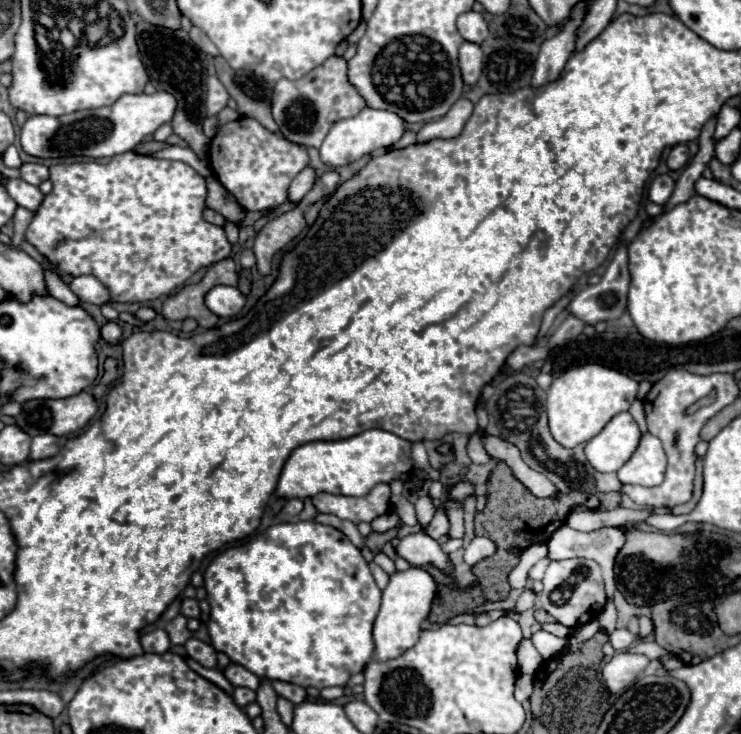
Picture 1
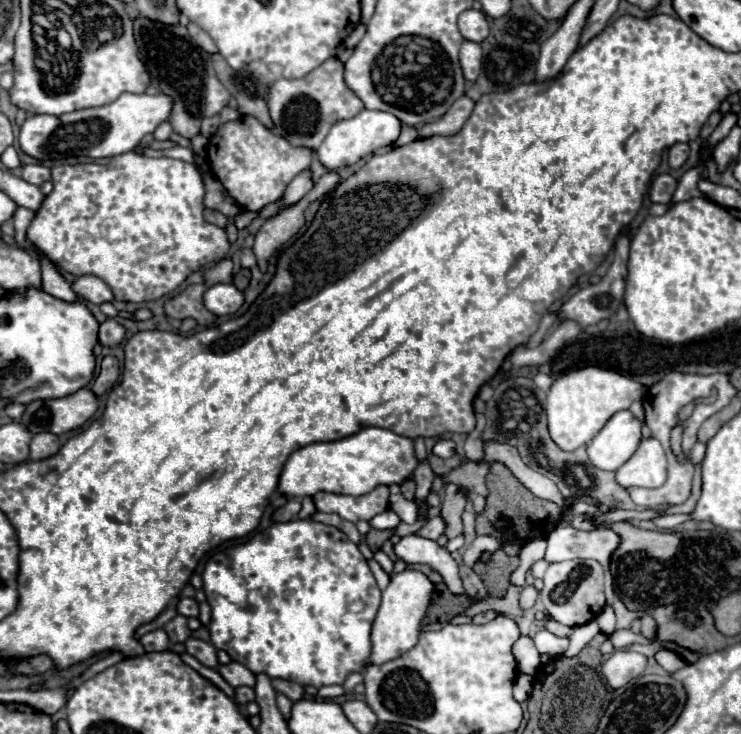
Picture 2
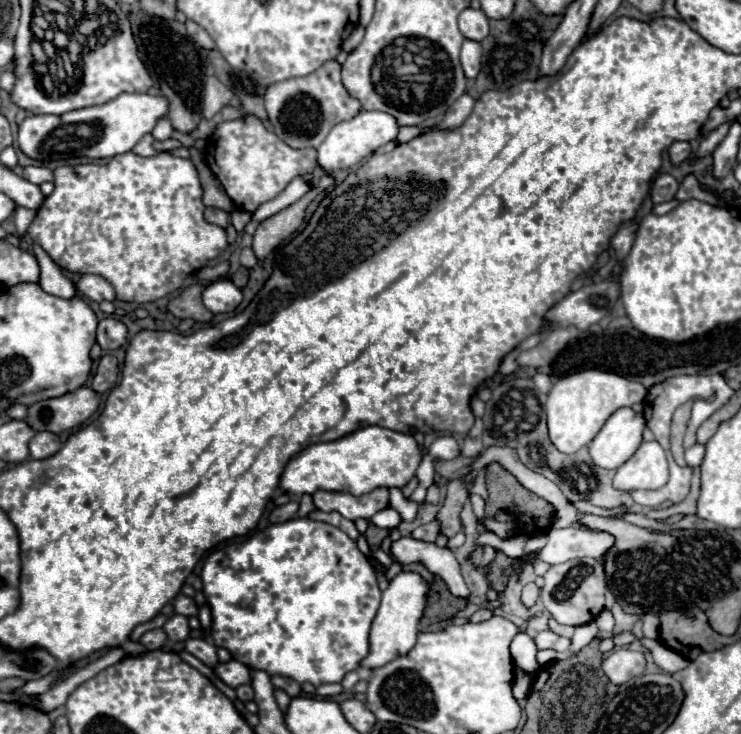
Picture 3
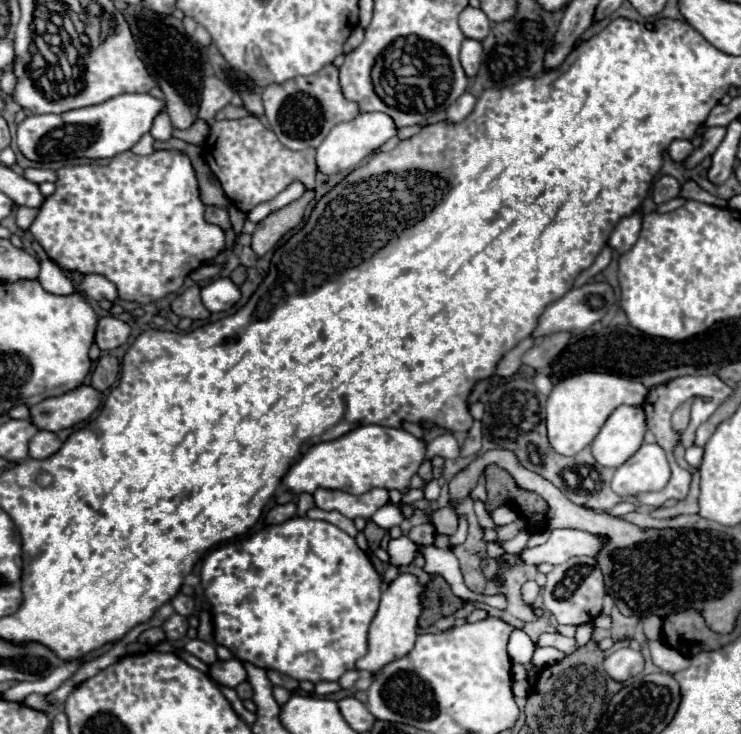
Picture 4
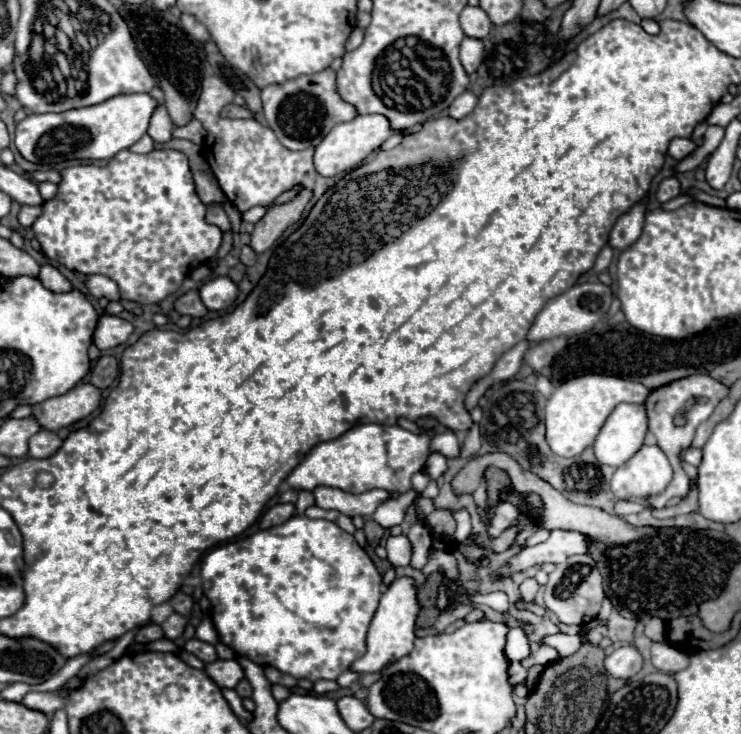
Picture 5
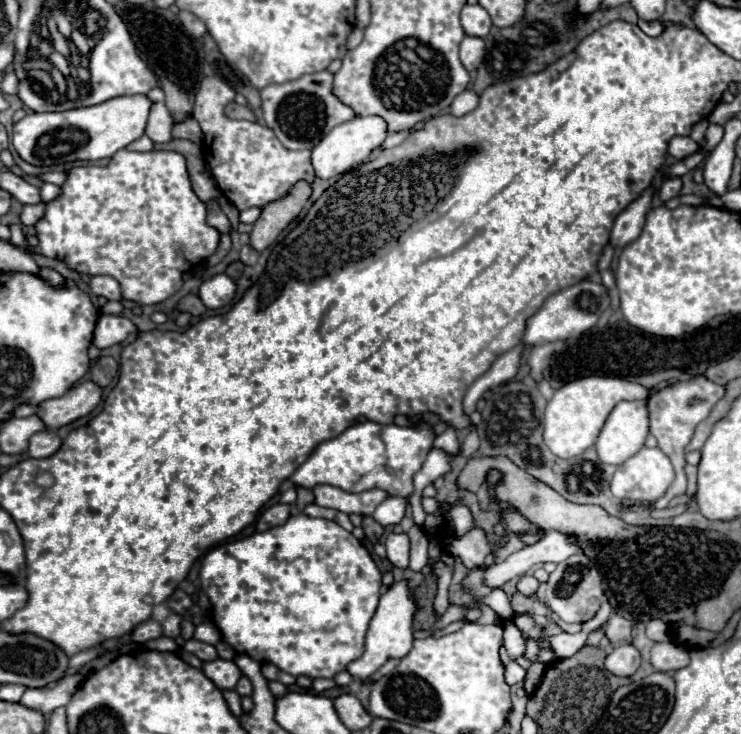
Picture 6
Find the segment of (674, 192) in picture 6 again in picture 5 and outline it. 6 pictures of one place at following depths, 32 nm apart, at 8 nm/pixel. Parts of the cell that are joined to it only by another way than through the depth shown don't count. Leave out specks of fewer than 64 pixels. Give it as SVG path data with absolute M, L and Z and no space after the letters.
M664 178L656 188L656 200L660 204L676 198L680 194L680 182L676 178Z

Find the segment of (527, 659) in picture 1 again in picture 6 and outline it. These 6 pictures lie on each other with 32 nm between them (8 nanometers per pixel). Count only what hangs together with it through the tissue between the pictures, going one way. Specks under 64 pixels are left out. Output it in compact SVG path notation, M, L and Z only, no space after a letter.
M504 622L504 646L506 652L512 660L522 658L526 652L526 638L522 636L522 632L512 624L512 622Z

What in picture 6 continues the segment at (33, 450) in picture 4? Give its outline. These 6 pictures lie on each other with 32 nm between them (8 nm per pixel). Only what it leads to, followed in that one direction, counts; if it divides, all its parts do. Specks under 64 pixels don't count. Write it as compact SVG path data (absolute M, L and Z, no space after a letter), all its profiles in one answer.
M42 430L42 432L36 432L36 434L30 438L28 456L30 456L30 458L48 458L48 456L52 456L60 446L62 446L62 440L58 438L56 432L52 432L52 430Z

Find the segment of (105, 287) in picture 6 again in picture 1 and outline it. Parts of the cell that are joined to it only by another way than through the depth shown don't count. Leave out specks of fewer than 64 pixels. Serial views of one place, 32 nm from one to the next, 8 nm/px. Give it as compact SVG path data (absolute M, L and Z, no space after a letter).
M78 276L78 278L72 278L72 282L68 286L80 298L80 302L102 306L102 304L108 304L108 300L110 300L108 290L94 276Z

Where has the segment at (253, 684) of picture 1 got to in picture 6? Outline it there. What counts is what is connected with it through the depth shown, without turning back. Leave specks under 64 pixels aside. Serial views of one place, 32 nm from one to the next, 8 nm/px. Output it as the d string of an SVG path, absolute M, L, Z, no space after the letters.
M216 658L212 662L204 662L202 670L220 690L232 690L236 686L236 682L242 678L242 672L236 666L236 662L222 660L222 658Z

